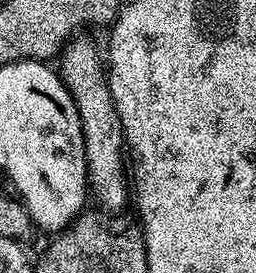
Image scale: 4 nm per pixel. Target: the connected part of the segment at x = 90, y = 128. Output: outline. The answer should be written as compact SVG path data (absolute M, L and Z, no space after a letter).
M71 37L62 48L56 62L56 69L63 84L74 98L76 112L80 114L82 139L86 153L86 180L89 193L99 202L106 212L122 212L128 206L132 190L128 185L128 170L122 163L124 158L124 131L120 116L114 107L107 67L104 65L104 54L90 38Z

